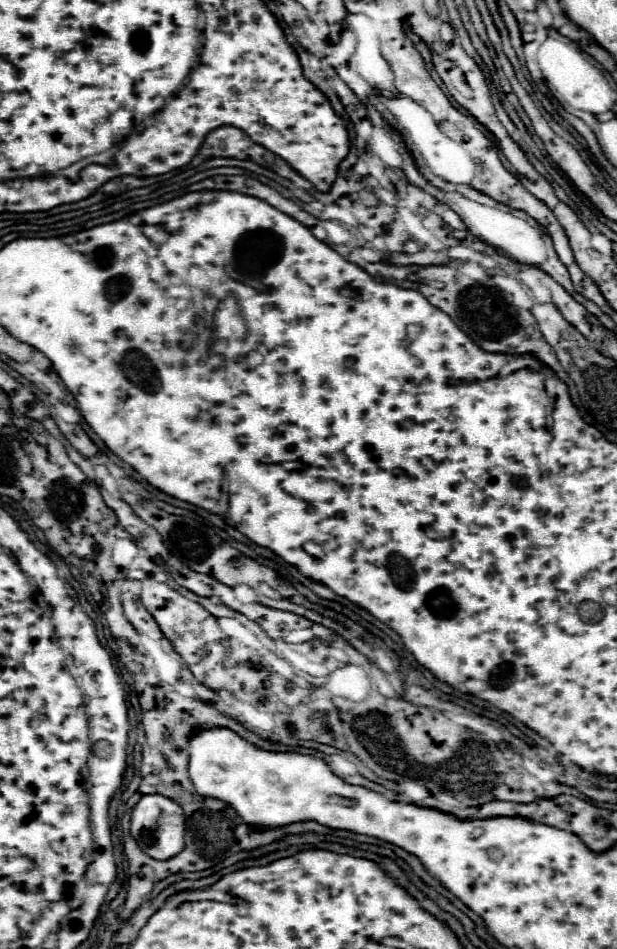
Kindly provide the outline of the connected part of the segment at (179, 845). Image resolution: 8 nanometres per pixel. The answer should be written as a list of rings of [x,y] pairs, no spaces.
[[[143,795],[131,811],[131,835],[139,849],[153,859],[169,859],[185,847],[185,817],[183,809],[163,795]]]

